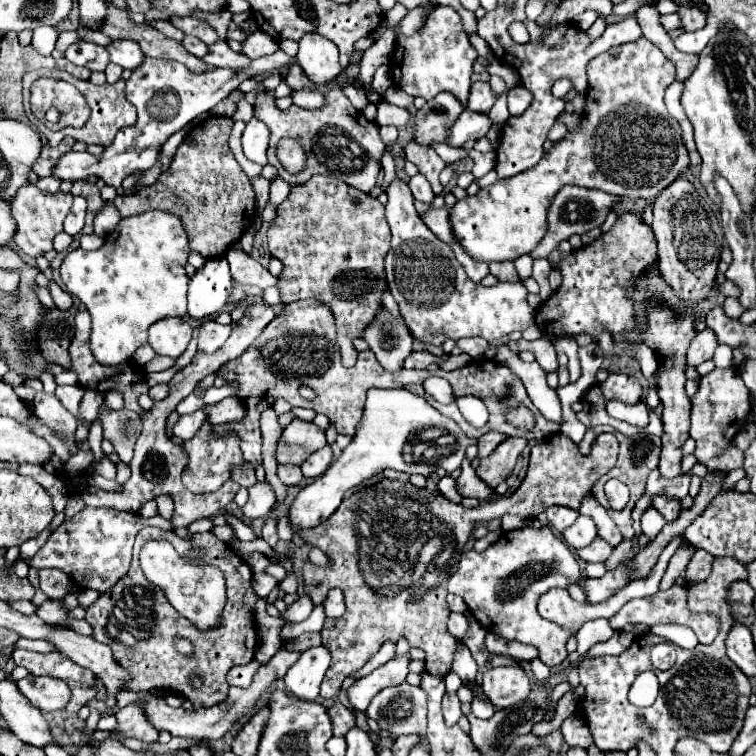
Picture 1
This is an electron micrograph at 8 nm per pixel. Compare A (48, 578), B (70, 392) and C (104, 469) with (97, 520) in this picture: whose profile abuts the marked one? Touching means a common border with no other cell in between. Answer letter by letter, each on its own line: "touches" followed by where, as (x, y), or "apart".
A: touches (60, 570)
B: apart
C: apart

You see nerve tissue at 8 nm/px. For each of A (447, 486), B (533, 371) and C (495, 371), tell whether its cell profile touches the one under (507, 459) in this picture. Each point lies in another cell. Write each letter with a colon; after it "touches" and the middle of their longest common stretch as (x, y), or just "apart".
A: apart
B: apart
C: touches (518, 436)

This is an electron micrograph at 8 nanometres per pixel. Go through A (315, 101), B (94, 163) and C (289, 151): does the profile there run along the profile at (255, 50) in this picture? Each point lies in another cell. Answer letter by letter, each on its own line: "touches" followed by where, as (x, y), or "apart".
A: apart
B: touches (265, 55)
C: apart

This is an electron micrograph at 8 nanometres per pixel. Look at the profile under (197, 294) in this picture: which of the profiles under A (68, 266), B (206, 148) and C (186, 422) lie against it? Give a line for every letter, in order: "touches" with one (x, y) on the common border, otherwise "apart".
A: touches (187, 295)
B: touches (215, 258)
C: apart

